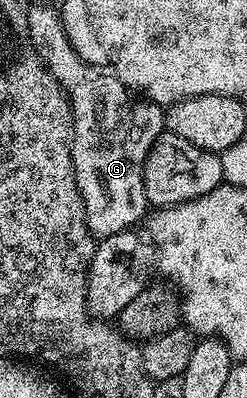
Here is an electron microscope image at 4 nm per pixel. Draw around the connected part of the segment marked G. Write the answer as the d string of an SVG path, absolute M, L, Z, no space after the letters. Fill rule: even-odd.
M47 46L47 50L55 50L55 54L47 54L43 63L46 64L47 71L62 84L63 90L71 100L71 159L75 169L75 183L85 204L87 226L96 239L108 238L122 230L132 229L144 221L149 210L143 183L143 165L149 156L151 145L164 133L164 107L158 102L149 102L136 96L114 73L104 72L86 63L77 50L74 54L63 54L67 46Z

